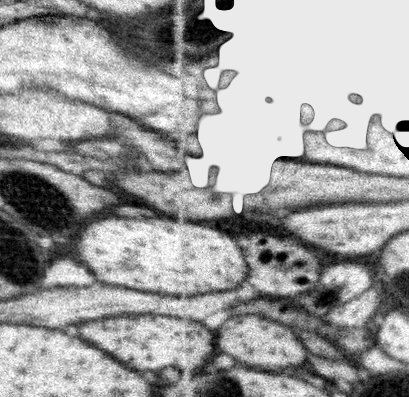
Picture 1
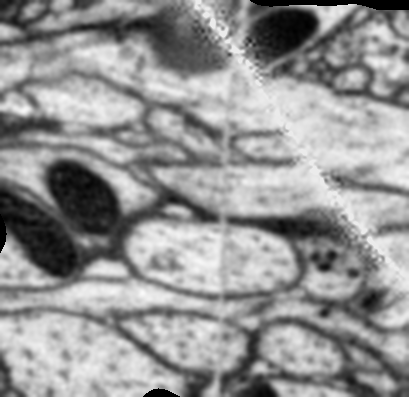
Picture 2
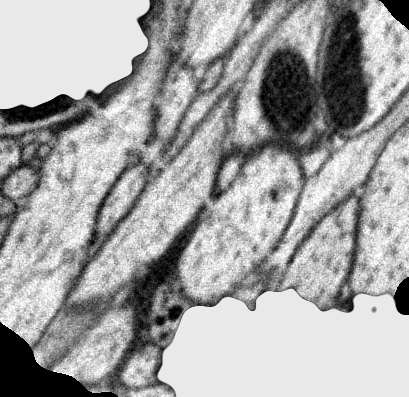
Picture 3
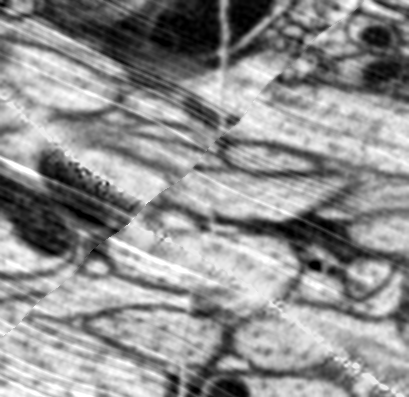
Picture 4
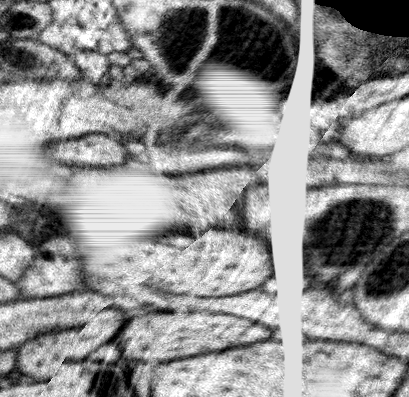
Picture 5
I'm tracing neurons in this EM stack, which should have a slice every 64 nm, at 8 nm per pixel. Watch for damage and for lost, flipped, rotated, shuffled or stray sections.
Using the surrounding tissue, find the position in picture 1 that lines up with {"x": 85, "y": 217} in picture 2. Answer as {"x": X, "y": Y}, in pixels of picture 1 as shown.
{"x": 46, "y": 223}

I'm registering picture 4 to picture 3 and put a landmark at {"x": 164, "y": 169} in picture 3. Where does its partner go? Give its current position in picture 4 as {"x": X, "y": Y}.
{"x": 207, "y": 167}

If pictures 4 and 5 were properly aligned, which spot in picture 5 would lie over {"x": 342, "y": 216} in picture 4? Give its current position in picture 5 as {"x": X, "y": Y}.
{"x": 42, "y": 200}

